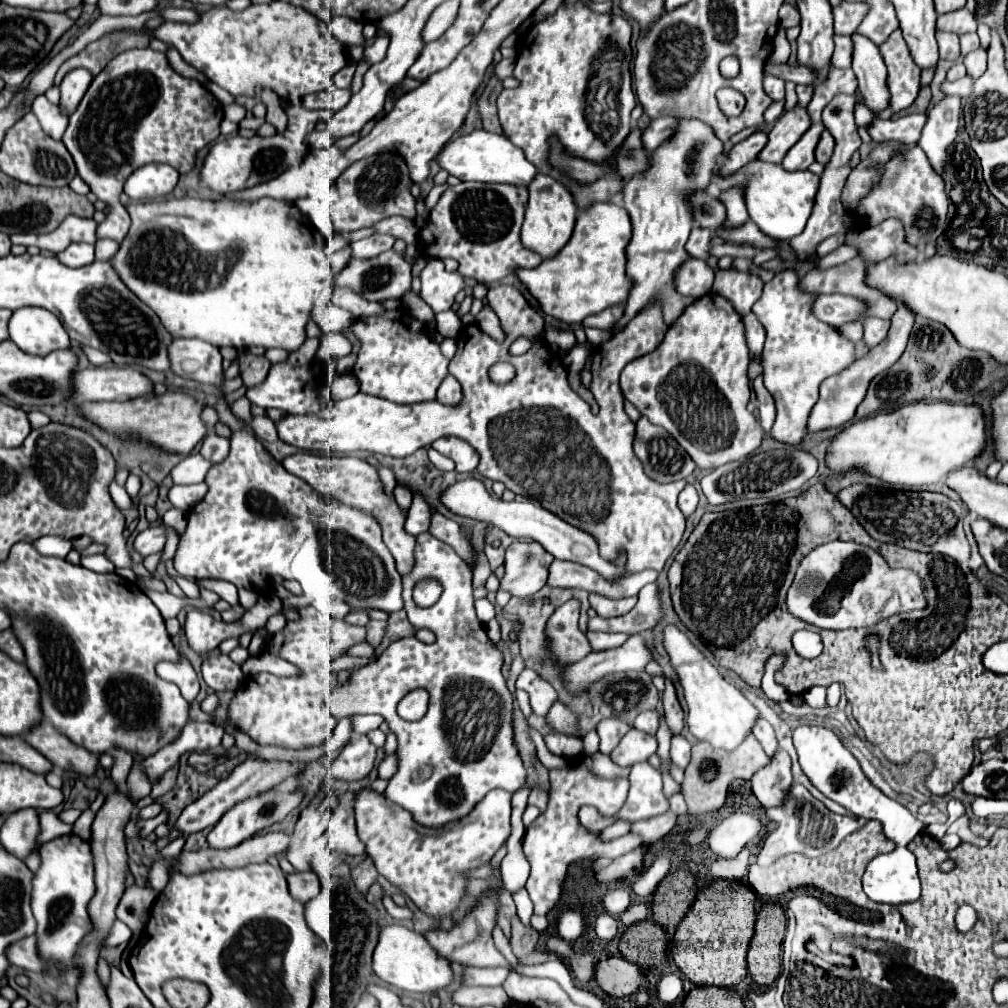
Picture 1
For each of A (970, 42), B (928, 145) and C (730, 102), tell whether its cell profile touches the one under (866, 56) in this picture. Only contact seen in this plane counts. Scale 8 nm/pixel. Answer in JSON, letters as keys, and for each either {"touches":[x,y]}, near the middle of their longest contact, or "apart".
{"A":"apart","B":"apart","C":"apart"}

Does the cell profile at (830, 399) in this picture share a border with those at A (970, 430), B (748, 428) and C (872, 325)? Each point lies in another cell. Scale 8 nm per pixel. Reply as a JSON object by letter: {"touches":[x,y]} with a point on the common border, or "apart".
{"A":{"touches":[846,424]},"B":"apart","C":{"touches":[886,335]}}

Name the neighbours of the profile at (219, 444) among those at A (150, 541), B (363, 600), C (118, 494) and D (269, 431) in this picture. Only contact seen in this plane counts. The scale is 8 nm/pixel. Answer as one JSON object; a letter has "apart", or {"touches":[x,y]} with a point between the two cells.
{"A":"apart","B":{"touches":[226,456]},"C":"apart","D":"apart"}

